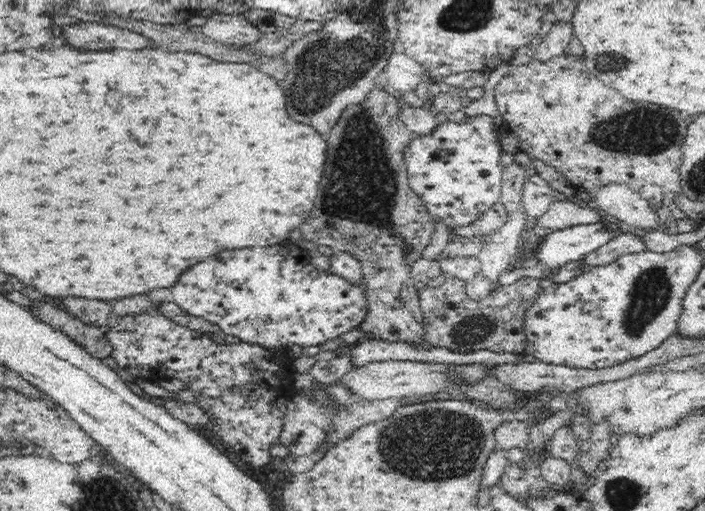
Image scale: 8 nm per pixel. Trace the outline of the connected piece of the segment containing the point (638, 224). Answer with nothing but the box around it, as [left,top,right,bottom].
[591,184,660,232]

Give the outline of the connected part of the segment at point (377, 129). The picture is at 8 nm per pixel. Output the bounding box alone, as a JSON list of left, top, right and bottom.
[300,78,434,350]

